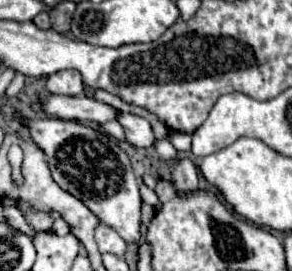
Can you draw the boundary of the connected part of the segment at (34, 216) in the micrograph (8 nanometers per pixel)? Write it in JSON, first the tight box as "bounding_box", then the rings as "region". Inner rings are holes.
{"bounding_box":[22,207,54,231],"region":[[[30,207],[30,209],[24,211],[22,215],[24,215],[26,223],[28,223],[30,227],[34,227],[34,229],[40,229],[40,231],[50,231],[50,229],[52,229],[54,219],[52,219],[52,215],[50,215],[48,211],[42,211],[42,209],[34,209],[34,207]]]}

